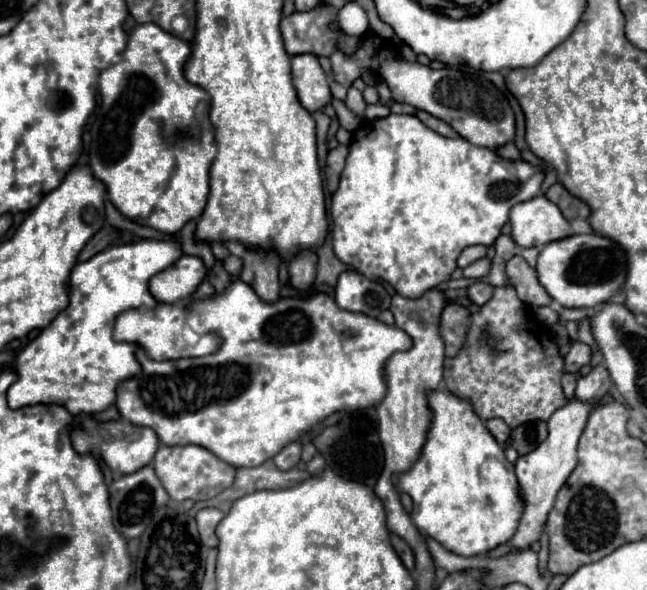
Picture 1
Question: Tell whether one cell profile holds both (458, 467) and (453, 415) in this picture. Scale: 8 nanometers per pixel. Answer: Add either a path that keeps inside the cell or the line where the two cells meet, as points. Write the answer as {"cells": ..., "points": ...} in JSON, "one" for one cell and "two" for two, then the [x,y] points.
{"cells":"one","points":[[458,441]]}

